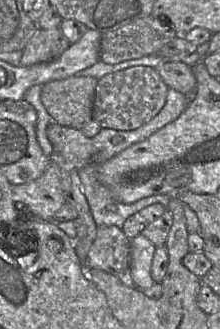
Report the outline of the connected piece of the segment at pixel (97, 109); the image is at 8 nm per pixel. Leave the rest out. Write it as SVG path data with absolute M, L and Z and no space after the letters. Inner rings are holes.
M134 66L105 75L97 81L92 120L102 128L135 130L150 122L164 107L169 87L153 67Z

